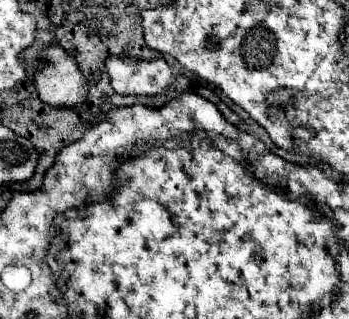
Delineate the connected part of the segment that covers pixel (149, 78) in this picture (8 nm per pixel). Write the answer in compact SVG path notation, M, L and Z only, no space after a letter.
M107 57L105 69L111 79L111 87L121 95L159 95L165 93L175 75L165 59L129 59L129 57Z

